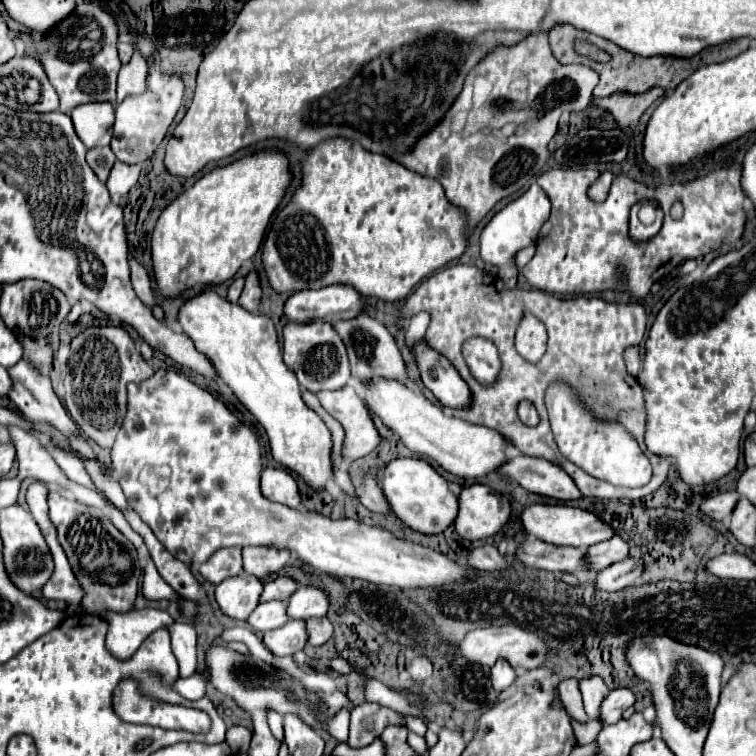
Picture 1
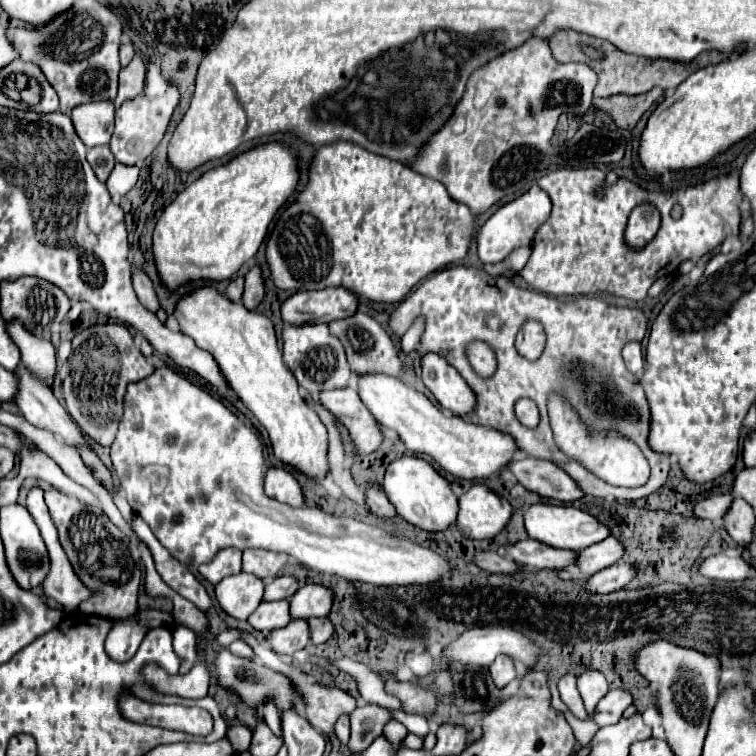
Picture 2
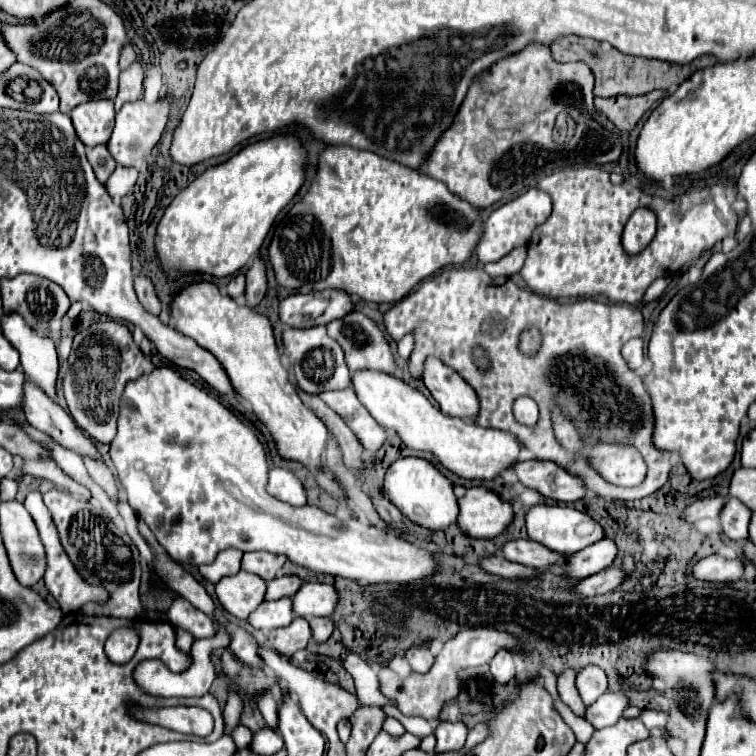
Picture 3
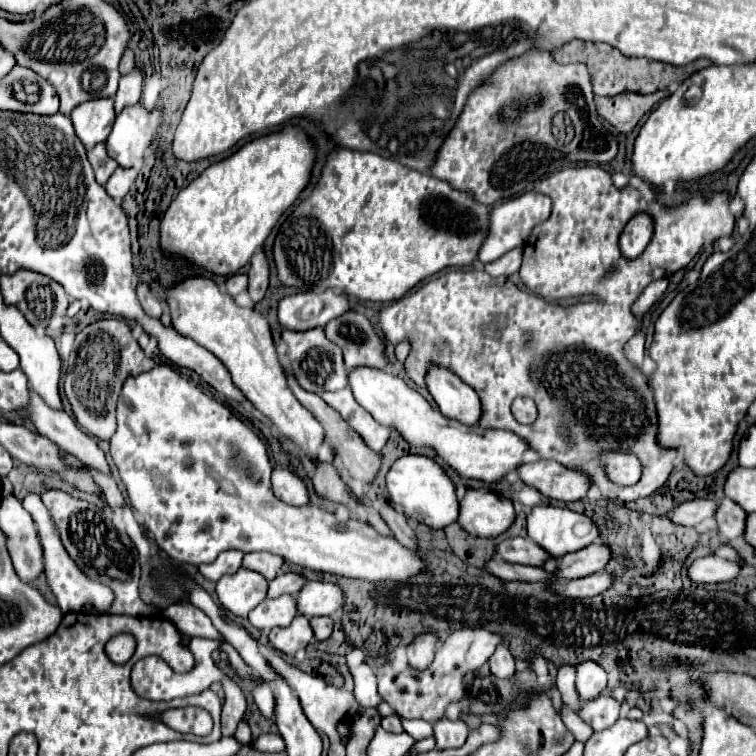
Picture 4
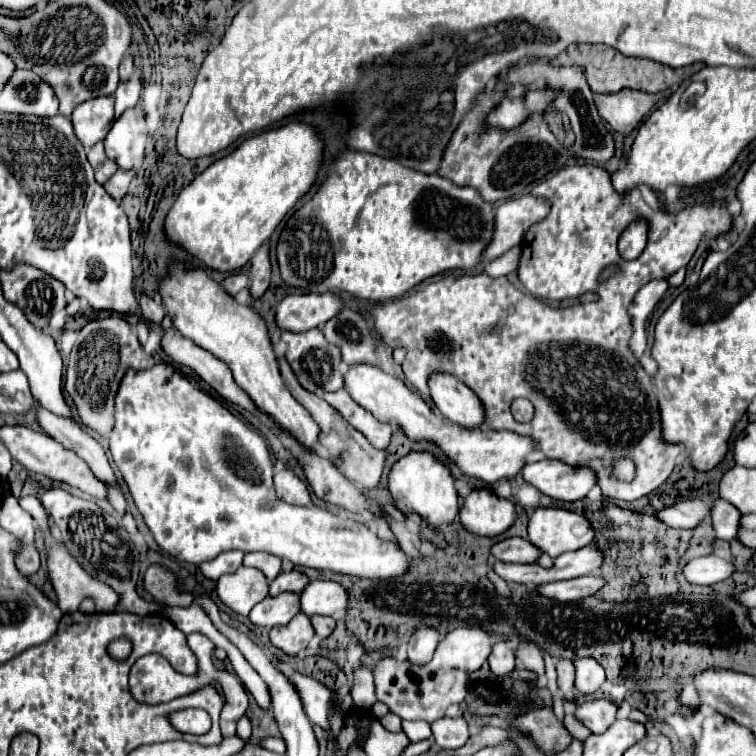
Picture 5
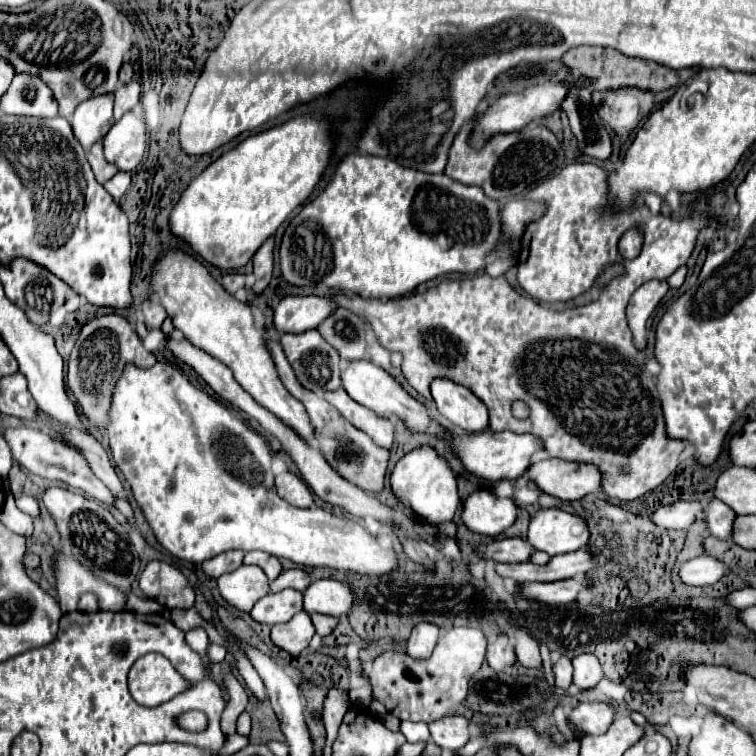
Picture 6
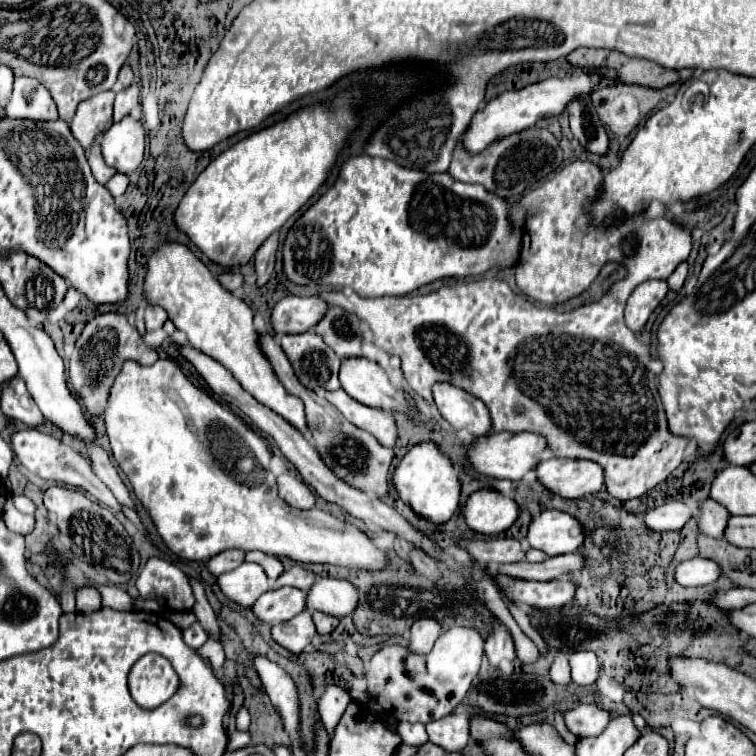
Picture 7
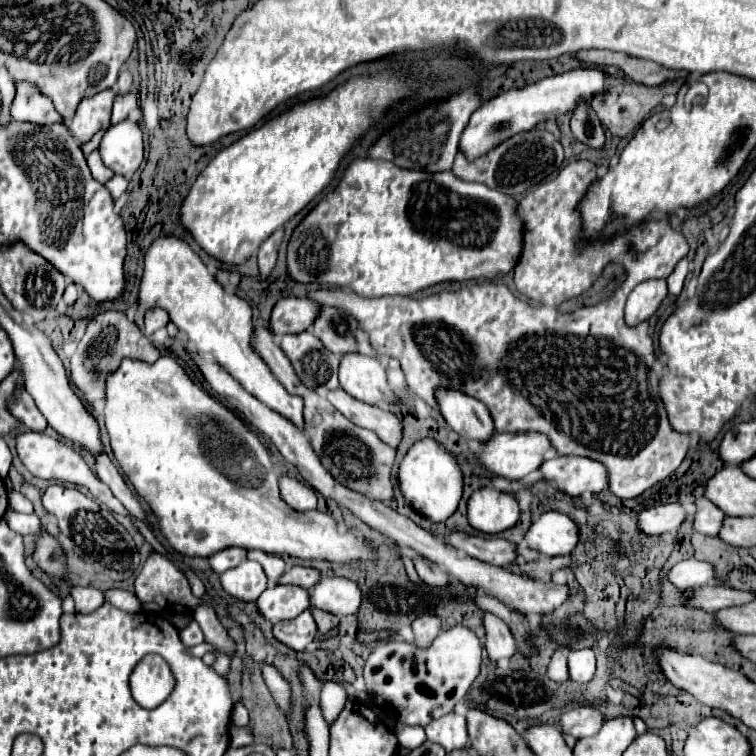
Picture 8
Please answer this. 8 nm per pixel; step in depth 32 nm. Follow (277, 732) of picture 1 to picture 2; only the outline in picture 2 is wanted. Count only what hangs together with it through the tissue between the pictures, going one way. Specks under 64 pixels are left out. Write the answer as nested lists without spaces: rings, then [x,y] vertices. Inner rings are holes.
[[[266,700],[266,702],[262,704],[260,712],[262,712],[264,722],[268,724],[268,728],[270,728],[276,736],[280,736],[280,712],[278,712],[274,700]]]

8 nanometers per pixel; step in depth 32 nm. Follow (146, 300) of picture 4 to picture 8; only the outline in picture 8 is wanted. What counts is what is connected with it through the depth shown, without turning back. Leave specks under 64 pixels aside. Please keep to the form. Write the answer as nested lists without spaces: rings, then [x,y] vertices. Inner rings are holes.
[[[152,308],[152,310],[148,310],[148,312],[146,312],[144,334],[146,334],[146,336],[150,336],[150,334],[154,334],[156,330],[164,328],[168,322],[170,322],[170,316],[168,316],[168,312],[166,312],[166,310],[162,310],[162,308]]]

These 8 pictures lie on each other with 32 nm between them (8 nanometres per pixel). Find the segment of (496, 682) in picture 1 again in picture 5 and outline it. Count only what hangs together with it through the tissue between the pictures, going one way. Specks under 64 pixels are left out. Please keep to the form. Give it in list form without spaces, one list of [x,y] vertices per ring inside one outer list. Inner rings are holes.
[[[498,640],[492,644],[492,652],[488,656],[488,664],[492,668],[494,674],[498,676],[504,676],[508,672],[514,670],[514,664],[516,664],[516,656],[514,656],[514,650],[510,648],[508,640]]]

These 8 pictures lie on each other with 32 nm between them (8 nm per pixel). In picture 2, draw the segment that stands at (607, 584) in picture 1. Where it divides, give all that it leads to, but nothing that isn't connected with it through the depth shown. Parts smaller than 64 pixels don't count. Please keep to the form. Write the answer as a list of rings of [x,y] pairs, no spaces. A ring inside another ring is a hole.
[[[618,562],[618,564],[612,564],[612,566],[604,568],[602,572],[596,572],[584,584],[584,590],[594,592],[594,594],[608,594],[608,592],[624,588],[632,580],[634,580],[632,568],[628,564],[624,564],[624,562]]]

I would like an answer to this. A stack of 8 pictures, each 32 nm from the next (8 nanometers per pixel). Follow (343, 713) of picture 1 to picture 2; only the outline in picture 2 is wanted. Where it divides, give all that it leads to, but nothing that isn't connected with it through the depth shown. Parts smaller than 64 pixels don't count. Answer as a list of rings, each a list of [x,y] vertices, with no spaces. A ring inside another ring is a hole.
[[[340,716],[338,722],[336,722],[336,726],[334,726],[334,730],[336,730],[336,736],[340,738],[340,742],[346,744],[348,738],[350,738],[350,722],[348,722],[348,716]]]

